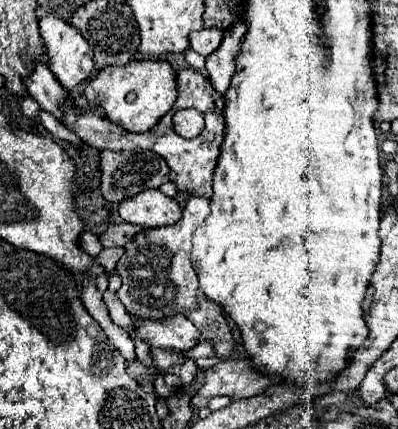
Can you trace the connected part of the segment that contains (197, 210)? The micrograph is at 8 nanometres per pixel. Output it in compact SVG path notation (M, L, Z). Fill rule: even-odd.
M192 194L182 210L180 222L172 226L158 226L152 230L138 232L136 240L126 244L124 256L116 264L116 274L122 278L122 288L118 290L120 302L126 306L128 314L140 318L164 318L168 314L184 314L200 330L200 340L210 340L218 358L226 360L232 354L234 340L230 328L216 302L208 302L200 290L198 274L192 268L192 232L210 214L210 198ZM222 338L222 340L216 340Z

